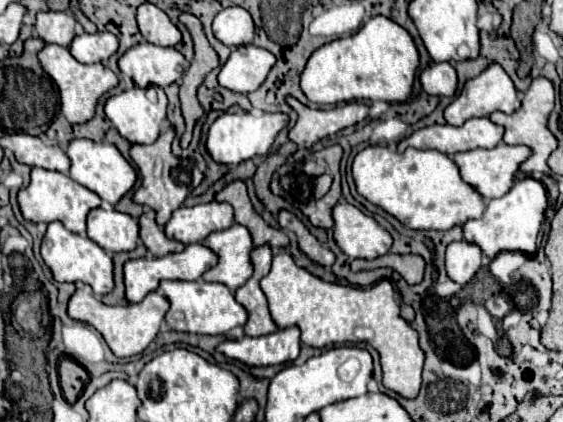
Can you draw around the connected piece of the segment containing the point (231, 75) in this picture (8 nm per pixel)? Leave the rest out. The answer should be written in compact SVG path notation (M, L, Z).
M241 45L231 49L227 63L219 71L219 85L235 91L235 93L251 93L255 91L275 65L275 55L255 47L255 45Z

